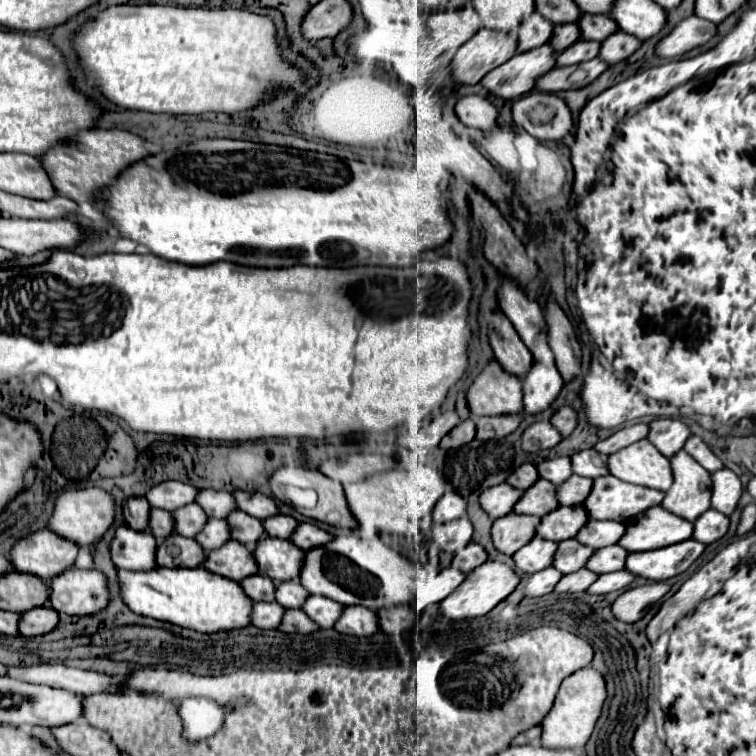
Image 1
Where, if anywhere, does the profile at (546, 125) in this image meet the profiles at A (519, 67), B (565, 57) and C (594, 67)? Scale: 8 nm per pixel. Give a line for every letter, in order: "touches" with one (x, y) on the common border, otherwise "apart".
A: touches (523, 94)
B: apart
C: touches (545, 91)

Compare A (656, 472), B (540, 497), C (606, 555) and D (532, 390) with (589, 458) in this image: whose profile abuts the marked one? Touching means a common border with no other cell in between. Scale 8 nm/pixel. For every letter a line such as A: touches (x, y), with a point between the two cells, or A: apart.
A: touches (606, 465)
B: apart
C: apart
D: apart

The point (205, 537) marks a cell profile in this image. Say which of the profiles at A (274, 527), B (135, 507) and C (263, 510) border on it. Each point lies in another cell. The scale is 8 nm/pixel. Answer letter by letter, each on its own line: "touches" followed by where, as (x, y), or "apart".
A: apart
B: apart
C: apart

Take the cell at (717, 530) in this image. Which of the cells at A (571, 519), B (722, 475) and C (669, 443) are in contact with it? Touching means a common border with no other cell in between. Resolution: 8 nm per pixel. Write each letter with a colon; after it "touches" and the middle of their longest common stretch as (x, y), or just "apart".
A: apart
B: touches (719, 512)
C: apart

